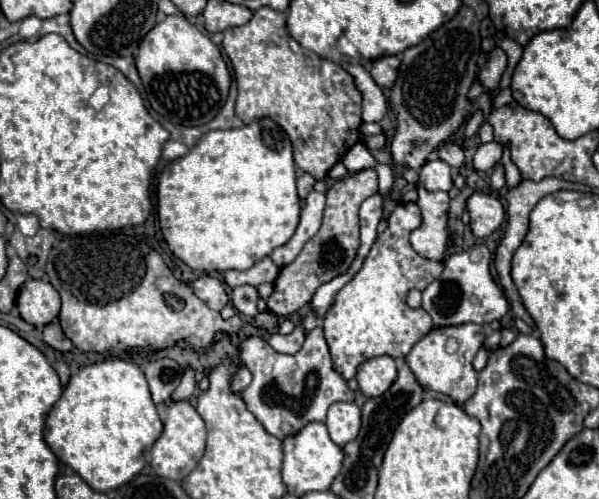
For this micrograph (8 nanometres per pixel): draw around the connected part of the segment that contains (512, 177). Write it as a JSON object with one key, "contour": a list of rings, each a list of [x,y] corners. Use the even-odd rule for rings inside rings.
{"contour":[[[506,144],[506,148],[504,148],[502,162],[504,162],[504,168],[506,168],[506,184],[508,184],[508,186],[516,186],[522,178],[520,178],[518,168],[516,168],[516,166],[512,164],[512,160],[510,160],[510,154],[508,154],[508,144]]]}

